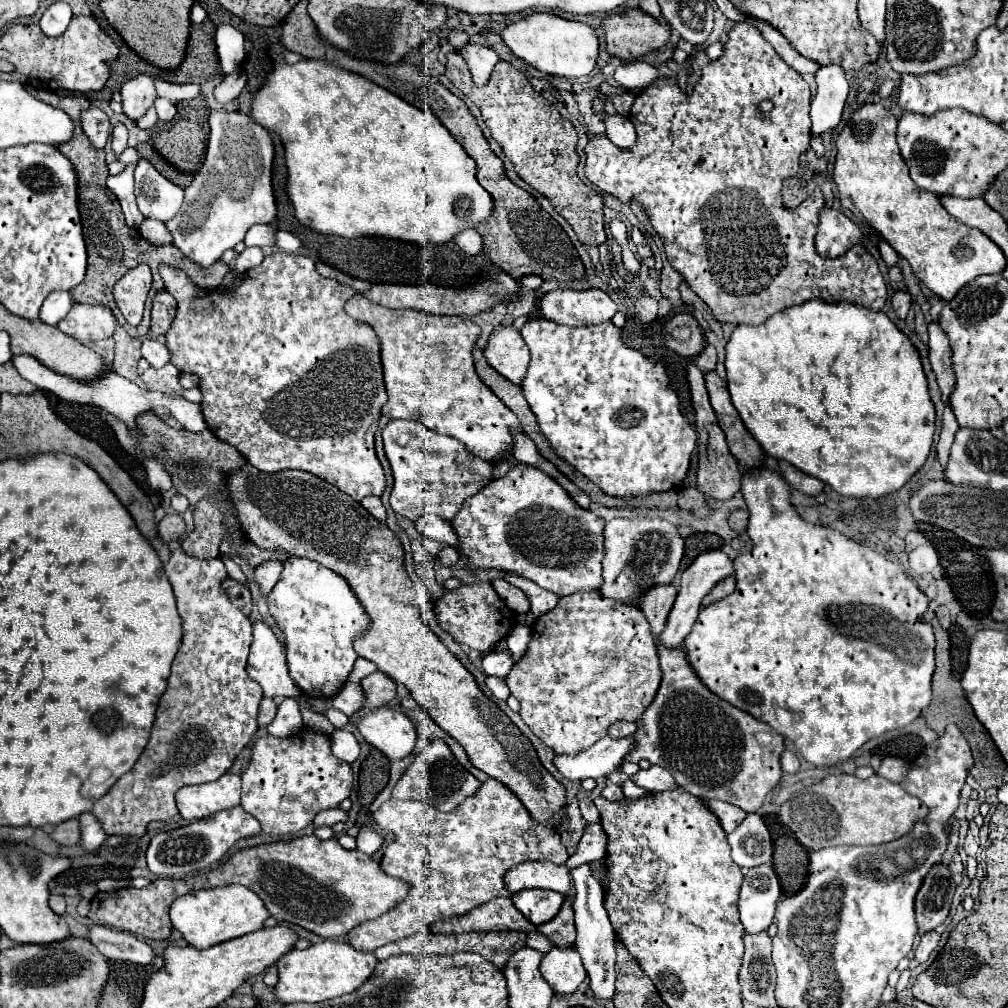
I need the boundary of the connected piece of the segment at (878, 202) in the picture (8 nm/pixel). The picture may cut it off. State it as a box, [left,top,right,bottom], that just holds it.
[834,103,1006,301]

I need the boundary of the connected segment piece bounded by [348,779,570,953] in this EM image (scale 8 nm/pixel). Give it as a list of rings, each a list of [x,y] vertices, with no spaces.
[[[496,779],[484,781],[472,797],[464,799],[450,813],[442,813],[422,801],[390,799],[374,813],[374,819],[376,819],[378,827],[394,833],[394,837],[396,837],[384,849],[384,855],[382,855],[384,863],[380,861],[380,865],[384,865],[382,869],[390,877],[406,881],[410,885],[410,893],[406,895],[406,899],[400,905],[396,905],[382,917],[364,921],[348,933],[350,945],[358,951],[372,953],[390,941],[396,941],[396,939],[402,939],[402,937],[408,937],[414,933],[430,931],[434,921],[460,917],[460,915],[468,913],[470,909],[474,909],[490,899],[496,899],[496,897],[510,897],[510,893],[504,889],[504,873],[518,863],[524,863],[524,861],[566,863],[570,857],[560,841],[558,829],[548,827],[548,825],[538,825],[532,819],[532,815],[528,813],[528,809],[522,805],[522,801],[506,785],[502,785]]]

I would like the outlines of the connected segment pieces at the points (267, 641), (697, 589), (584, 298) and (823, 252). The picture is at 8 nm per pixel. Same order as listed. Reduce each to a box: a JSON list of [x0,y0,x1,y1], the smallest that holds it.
[[246,621,302,697],[660,551,734,647],[540,289,618,327],[816,207,868,257]]

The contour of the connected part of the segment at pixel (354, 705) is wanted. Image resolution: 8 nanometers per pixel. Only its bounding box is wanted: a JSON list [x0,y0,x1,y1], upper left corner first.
[302,683,364,717]

